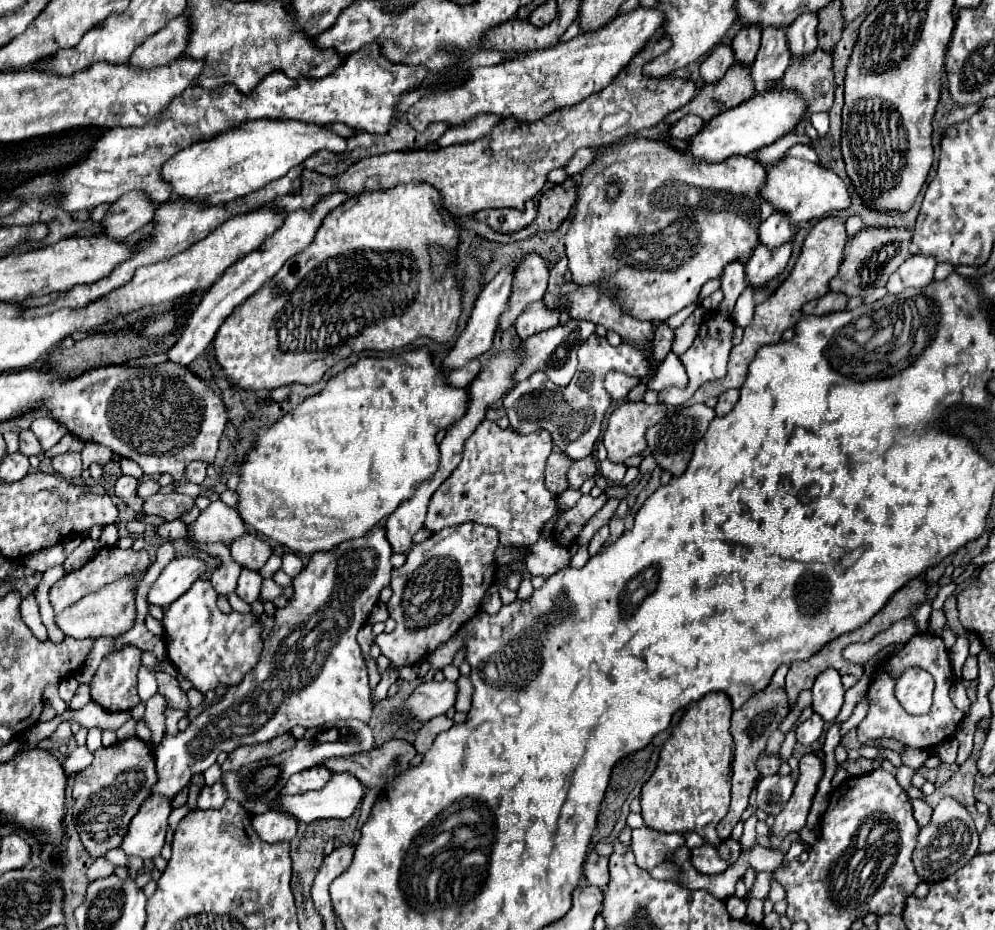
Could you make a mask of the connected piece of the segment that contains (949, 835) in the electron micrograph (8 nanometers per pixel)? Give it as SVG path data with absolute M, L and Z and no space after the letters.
M944 798L932 812L930 824L922 826L918 832L918 844L912 852L912 862L916 866L916 874L922 882L934 884L946 880L956 870L960 870L972 856L978 854L978 832L970 812L956 802L954 798Z

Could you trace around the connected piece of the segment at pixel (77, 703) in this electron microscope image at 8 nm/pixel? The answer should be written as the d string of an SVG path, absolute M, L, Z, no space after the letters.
M84 684L84 686L78 686L78 690L76 690L76 696L74 696L74 698L72 698L72 702L70 702L70 708L72 708L72 710L78 710L78 708L86 706L90 700L92 700L92 698L90 698L88 684Z

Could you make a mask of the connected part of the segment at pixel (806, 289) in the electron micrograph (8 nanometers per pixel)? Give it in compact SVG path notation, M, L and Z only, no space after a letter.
M822 218L820 222L816 222L816 226L810 230L810 234L806 236L806 240L802 244L802 252L800 252L792 272L788 274L788 278L772 292L772 296L768 296L768 300L764 300L762 304L756 306L754 322L750 322L744 328L742 342L738 346L734 346L730 352L726 378L700 386L700 390L694 394L694 402L706 402L712 396L720 396L722 392L726 392L730 388L740 388L744 384L748 364L754 360L756 352L766 344L780 342L782 332L792 328L798 322L798 318L802 316L802 306L806 302L828 294L828 282L838 272L846 240L848 240L848 236L846 236L846 228L844 228L844 218Z

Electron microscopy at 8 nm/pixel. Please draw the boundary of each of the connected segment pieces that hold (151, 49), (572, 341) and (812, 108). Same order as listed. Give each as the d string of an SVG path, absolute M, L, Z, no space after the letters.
M186 14L170 20L162 30L148 36L130 56L128 64L134 68L158 68L168 66L182 54L186 46L186 34L188 34L188 18Z
M568 320L566 326L554 326L550 330L544 330L544 332L538 332L534 334L534 338L528 338L520 344L522 352L520 352L520 366L516 368L514 372L514 382L522 382L524 378L528 378L532 372L546 372L546 376L558 384L558 386L566 386L574 372L576 372L576 366L578 366L578 358L576 358L576 350L578 346L594 332L594 324L592 322L582 322L582 320Z
M816 50L806 62L794 62L788 66L782 86L798 90L808 102L808 112L800 120L794 132L804 132L810 114L830 112L834 98L834 74L832 74L832 56L828 52Z

